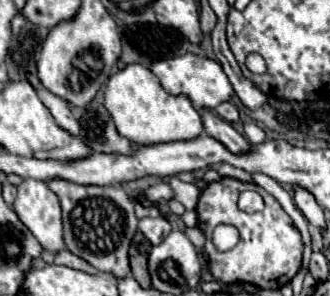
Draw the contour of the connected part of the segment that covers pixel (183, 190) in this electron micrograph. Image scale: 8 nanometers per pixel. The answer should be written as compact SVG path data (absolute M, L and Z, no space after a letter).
M173 178L171 188L175 190L175 198L177 198L187 210L195 210L201 192L195 190L193 184L189 184L189 182L181 182L181 180L175 180L175 178Z

